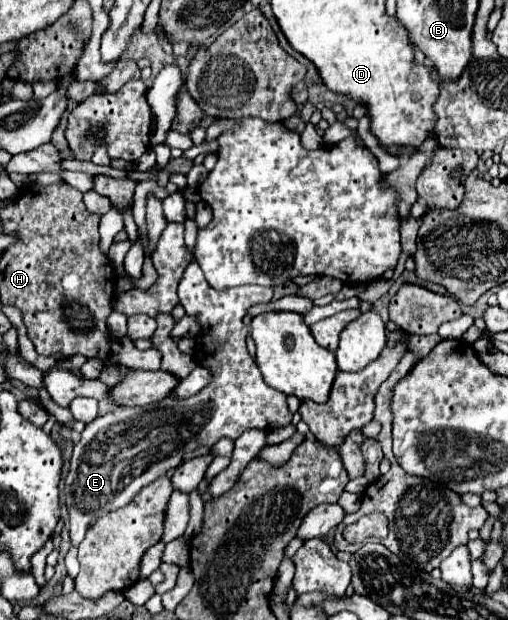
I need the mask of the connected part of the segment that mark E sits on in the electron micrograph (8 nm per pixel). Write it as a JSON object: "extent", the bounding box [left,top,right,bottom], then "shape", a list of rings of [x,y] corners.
{"extent":[64,262,292,576],"shape":[[[190,262],[180,280],[178,296],[186,314],[194,314],[202,326],[194,350],[200,364],[214,368],[214,384],[196,396],[166,396],[166,400],[156,404],[118,408],[86,424],[80,440],[74,444],[70,470],[64,478],[64,488],[68,488],[64,492],[64,504],[70,516],[72,544],[64,562],[70,576],[78,574],[76,550],[90,524],[130,504],[146,484],[182,464],[186,452],[200,446],[210,448],[222,436],[236,440],[248,428],[270,430],[292,422],[286,394],[264,382],[256,362],[246,350],[248,328],[242,324],[242,318],[250,306],[270,302],[272,292],[272,288],[262,286],[238,286],[218,292],[206,282],[198,264]]]}

